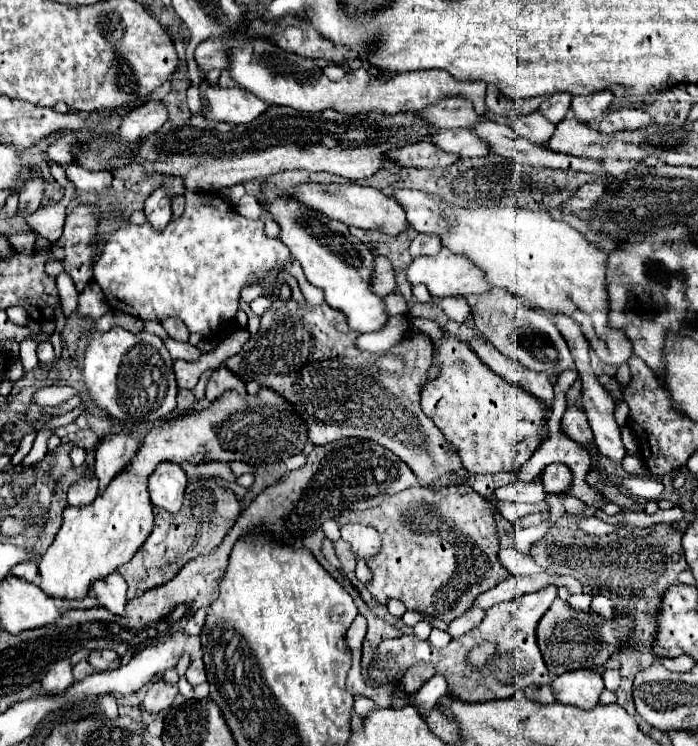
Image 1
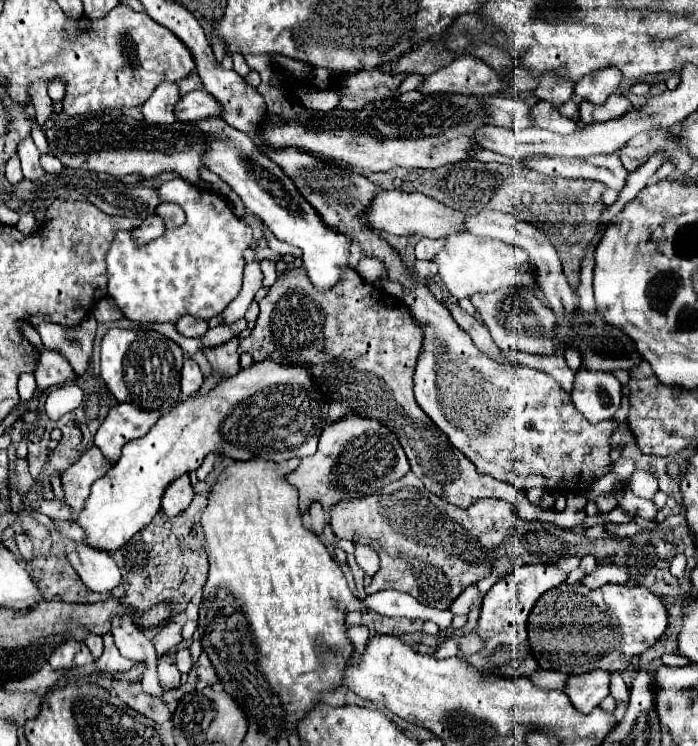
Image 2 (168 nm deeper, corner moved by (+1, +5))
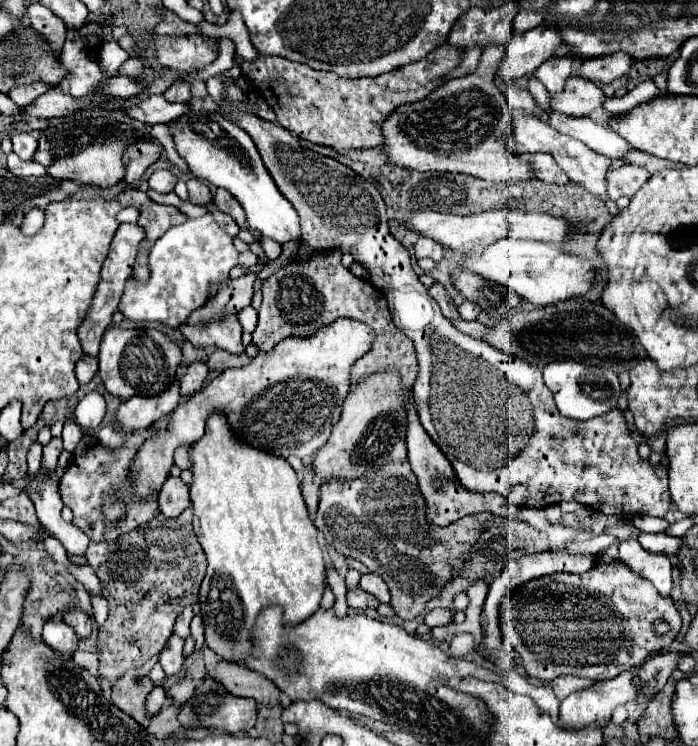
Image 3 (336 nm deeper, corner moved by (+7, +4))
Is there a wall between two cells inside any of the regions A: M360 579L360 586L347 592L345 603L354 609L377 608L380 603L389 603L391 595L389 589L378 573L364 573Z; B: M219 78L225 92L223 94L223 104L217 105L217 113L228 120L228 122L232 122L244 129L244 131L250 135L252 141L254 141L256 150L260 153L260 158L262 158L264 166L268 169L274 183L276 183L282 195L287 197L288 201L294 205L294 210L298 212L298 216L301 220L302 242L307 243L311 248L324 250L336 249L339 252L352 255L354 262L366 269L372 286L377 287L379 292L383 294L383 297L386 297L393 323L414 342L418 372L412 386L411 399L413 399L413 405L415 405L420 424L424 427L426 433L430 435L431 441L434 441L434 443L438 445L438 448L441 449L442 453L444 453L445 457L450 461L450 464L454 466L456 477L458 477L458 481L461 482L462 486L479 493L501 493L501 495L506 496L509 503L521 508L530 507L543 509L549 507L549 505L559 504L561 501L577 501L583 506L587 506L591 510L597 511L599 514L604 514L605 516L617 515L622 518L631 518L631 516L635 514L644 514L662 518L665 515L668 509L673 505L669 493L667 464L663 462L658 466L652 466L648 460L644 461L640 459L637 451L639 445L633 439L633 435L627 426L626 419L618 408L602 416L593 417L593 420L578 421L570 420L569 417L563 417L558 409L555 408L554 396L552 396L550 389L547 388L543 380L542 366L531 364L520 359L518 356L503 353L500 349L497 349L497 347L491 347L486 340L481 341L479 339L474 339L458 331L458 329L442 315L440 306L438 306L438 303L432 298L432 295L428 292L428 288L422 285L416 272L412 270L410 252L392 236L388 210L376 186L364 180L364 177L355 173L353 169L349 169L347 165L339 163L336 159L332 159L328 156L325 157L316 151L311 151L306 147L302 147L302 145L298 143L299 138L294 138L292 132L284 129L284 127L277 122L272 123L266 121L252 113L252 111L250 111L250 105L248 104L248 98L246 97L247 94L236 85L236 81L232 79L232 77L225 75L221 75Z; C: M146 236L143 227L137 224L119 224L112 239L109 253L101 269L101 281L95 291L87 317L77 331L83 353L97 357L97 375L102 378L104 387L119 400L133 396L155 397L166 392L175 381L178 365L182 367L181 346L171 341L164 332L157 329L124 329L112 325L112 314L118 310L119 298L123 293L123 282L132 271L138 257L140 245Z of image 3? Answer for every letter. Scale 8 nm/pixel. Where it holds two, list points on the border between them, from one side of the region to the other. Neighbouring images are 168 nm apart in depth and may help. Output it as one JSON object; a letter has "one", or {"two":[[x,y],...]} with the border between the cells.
{"A":{"two":[[358,588],[373,594],[380,602]]},"B":"one","C":{"two":[[111,324],[103,332],[97,356]]}}

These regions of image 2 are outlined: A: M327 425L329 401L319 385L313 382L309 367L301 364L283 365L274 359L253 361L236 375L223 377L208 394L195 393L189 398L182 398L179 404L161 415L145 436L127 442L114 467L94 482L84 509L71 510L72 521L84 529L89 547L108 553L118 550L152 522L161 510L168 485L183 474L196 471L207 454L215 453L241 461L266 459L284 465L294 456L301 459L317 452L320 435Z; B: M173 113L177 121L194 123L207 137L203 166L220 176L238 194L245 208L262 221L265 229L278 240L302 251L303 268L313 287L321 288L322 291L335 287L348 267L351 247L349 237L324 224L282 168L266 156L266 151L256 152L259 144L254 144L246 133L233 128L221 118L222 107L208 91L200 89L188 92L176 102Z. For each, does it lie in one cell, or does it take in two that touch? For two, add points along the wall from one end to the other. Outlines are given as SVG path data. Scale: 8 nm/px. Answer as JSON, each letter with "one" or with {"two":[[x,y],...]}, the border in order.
{"A":"one","B":{"two":[[220,115],[209,115],[192,122]]}}

